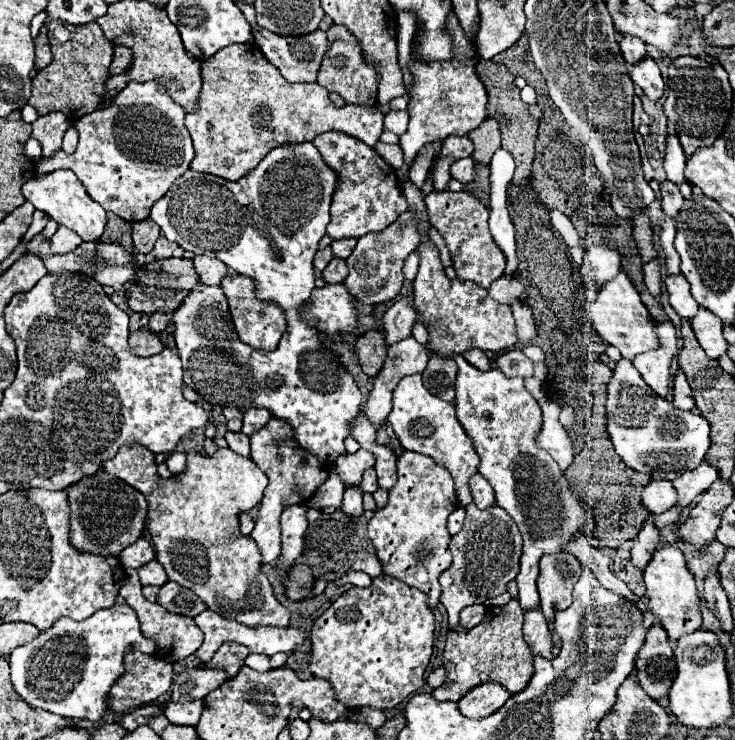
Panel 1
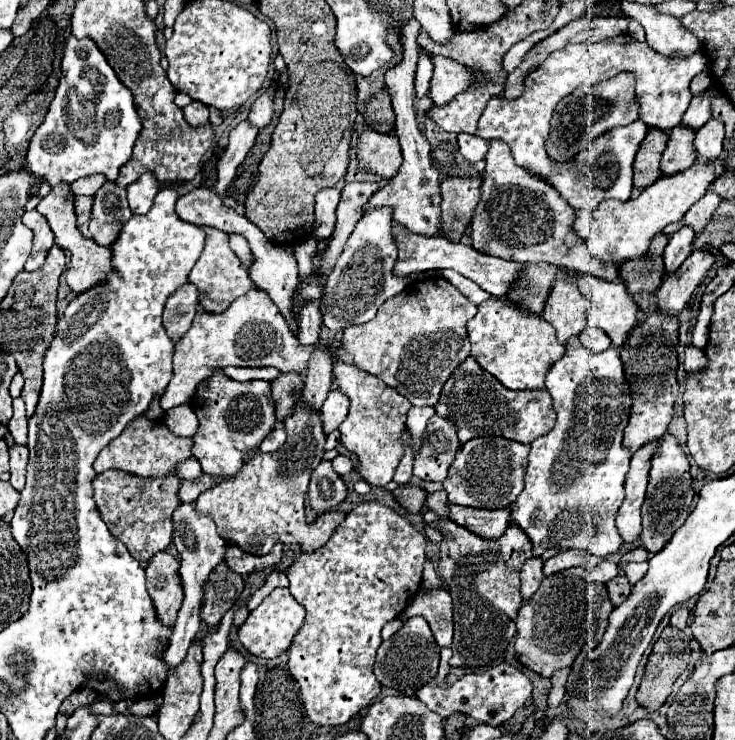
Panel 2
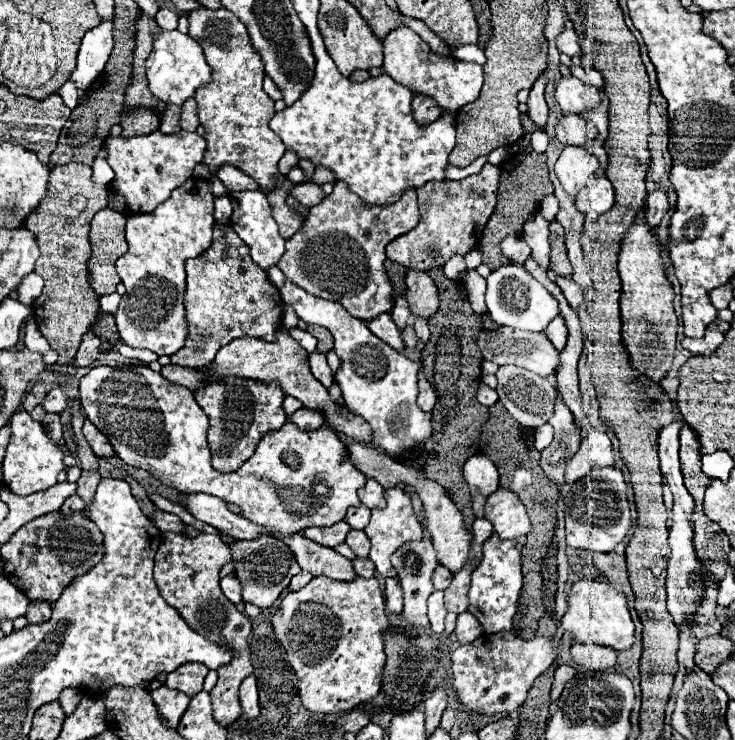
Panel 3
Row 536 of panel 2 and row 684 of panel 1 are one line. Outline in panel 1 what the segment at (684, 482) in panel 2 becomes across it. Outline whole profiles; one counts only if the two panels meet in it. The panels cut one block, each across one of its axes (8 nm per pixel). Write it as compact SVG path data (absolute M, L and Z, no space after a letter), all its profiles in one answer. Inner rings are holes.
M654 624L650 628L650 634L646 634L646 644L636 656L636 676L648 696L668 696L668 690L676 676L676 664L672 644L660 624Z

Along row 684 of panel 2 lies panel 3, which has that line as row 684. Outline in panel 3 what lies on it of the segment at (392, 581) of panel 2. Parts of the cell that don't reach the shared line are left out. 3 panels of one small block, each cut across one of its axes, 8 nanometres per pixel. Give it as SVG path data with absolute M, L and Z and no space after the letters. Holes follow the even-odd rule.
M316 576L304 588L290 592L270 618L272 630L288 654L288 662L294 668L300 682L302 704L312 712L334 714L350 712L358 704L370 702L382 684L382 672L386 664L384 654L384 630L388 618L384 612L384 592L376 578L356 578L354 582L330 580Z

